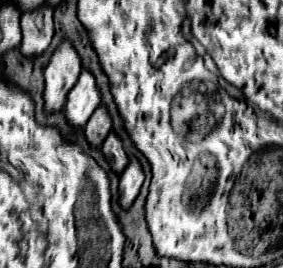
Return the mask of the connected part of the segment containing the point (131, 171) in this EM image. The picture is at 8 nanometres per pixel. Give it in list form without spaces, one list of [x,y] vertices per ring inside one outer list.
[[[133,158],[119,180],[119,206],[123,210],[131,208],[133,200],[139,194],[141,184],[143,184],[143,170],[141,170],[141,164]]]

